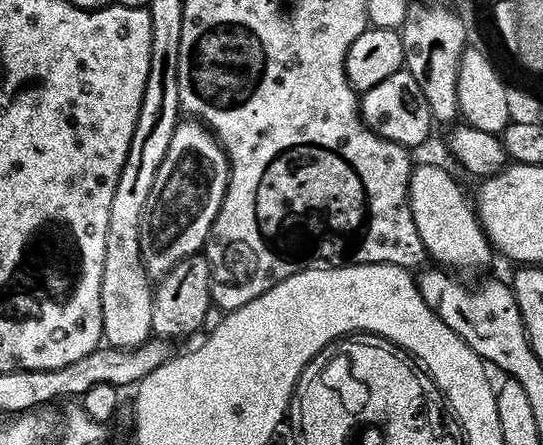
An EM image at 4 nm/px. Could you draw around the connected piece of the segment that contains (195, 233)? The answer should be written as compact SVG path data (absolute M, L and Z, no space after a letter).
M198 120L180 121L179 127L173 132L173 140L169 140L169 152L164 153L161 168L157 168L157 180L153 180L153 192L149 192L149 200L145 200L145 212L141 212L141 260L148 278L163 278L181 260L204 249L211 225L227 191L230 175L227 153L223 151L218 137Z

